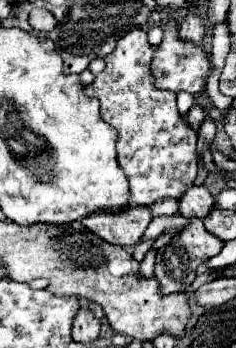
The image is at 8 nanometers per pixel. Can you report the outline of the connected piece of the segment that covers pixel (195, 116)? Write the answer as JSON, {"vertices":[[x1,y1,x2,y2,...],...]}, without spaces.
{"vertices":[[193,106,193,108,191,108,191,112,189,112,189,116,187,116,187,122,189,122,189,126,191,126,195,132,199,132,201,122,205,120,205,116,207,116,207,112,205,112,203,108]]}

